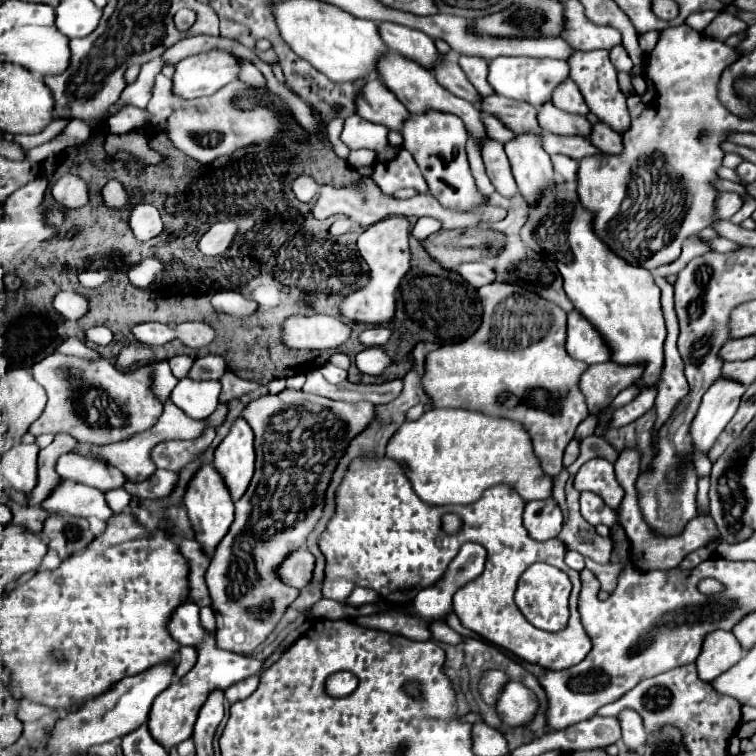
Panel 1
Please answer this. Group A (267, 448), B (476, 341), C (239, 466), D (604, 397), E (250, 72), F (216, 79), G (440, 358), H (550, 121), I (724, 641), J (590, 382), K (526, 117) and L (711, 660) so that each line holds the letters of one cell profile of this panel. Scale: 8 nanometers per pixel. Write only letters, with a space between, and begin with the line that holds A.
A
B G
C
D J
E
F
H
I L
K

